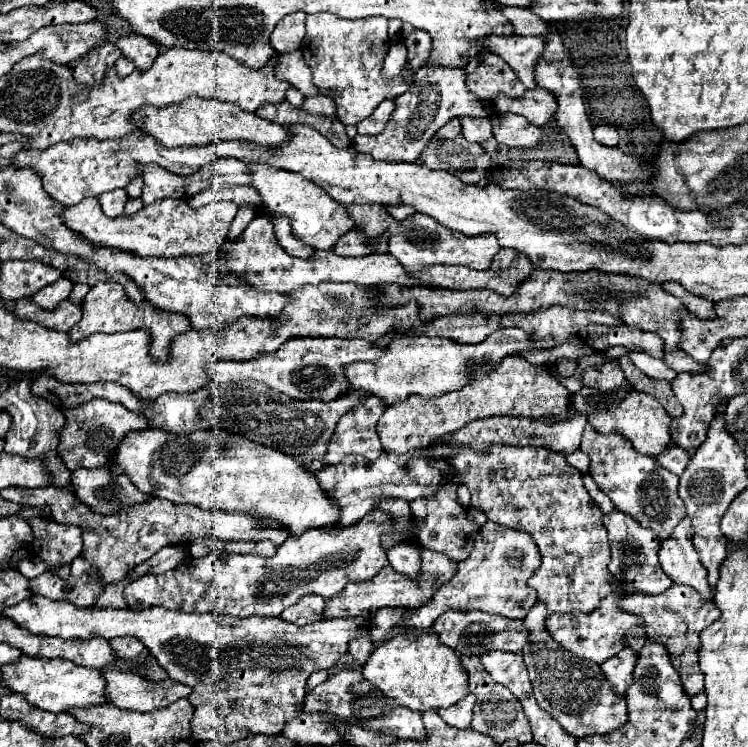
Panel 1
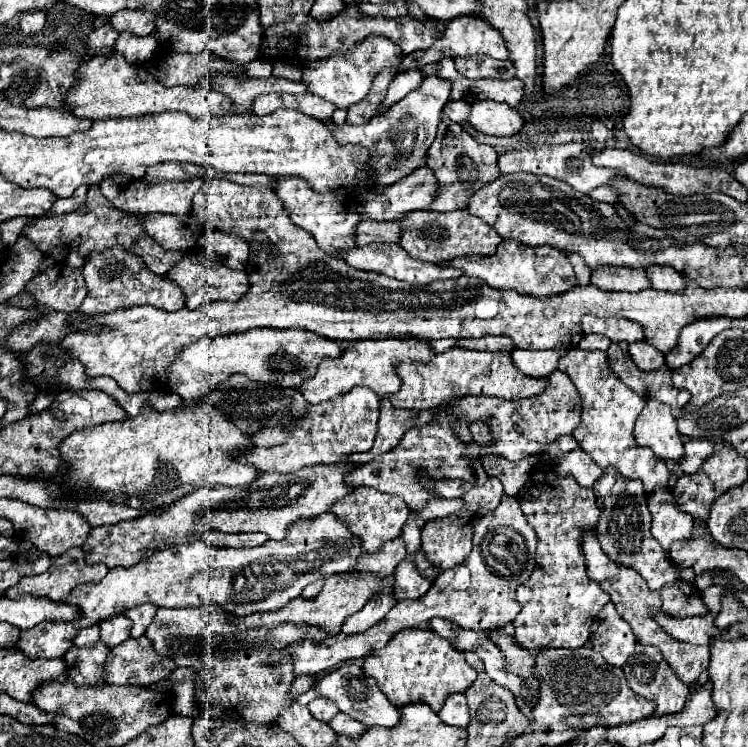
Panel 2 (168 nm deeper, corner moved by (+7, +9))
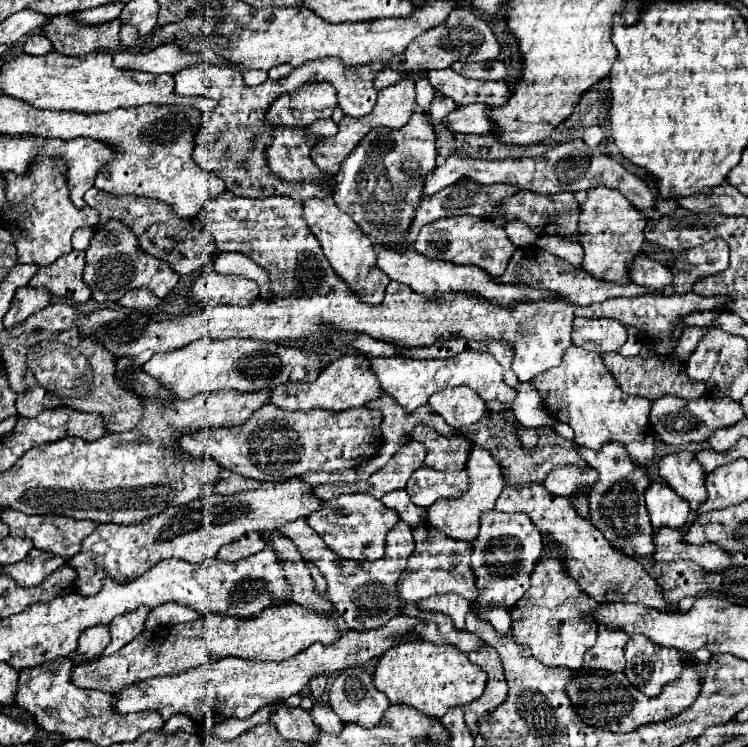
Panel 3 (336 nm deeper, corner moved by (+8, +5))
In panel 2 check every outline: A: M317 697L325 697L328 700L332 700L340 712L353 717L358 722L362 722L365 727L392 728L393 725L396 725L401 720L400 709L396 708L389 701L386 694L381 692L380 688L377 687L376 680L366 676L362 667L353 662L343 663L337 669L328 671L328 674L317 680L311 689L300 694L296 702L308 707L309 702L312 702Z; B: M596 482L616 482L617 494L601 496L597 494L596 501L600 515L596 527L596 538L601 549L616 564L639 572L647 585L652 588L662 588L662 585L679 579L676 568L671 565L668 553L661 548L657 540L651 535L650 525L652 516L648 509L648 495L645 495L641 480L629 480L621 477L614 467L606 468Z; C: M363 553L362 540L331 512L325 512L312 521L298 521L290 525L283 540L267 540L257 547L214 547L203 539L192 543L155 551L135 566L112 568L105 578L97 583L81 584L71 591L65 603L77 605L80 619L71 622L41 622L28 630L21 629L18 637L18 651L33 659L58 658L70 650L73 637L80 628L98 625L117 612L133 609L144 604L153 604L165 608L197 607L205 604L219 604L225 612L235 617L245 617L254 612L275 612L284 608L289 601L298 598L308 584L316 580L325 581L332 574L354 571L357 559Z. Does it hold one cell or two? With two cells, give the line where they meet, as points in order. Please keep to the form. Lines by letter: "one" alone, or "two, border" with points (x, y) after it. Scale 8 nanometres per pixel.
A: one
B: one
C: one

